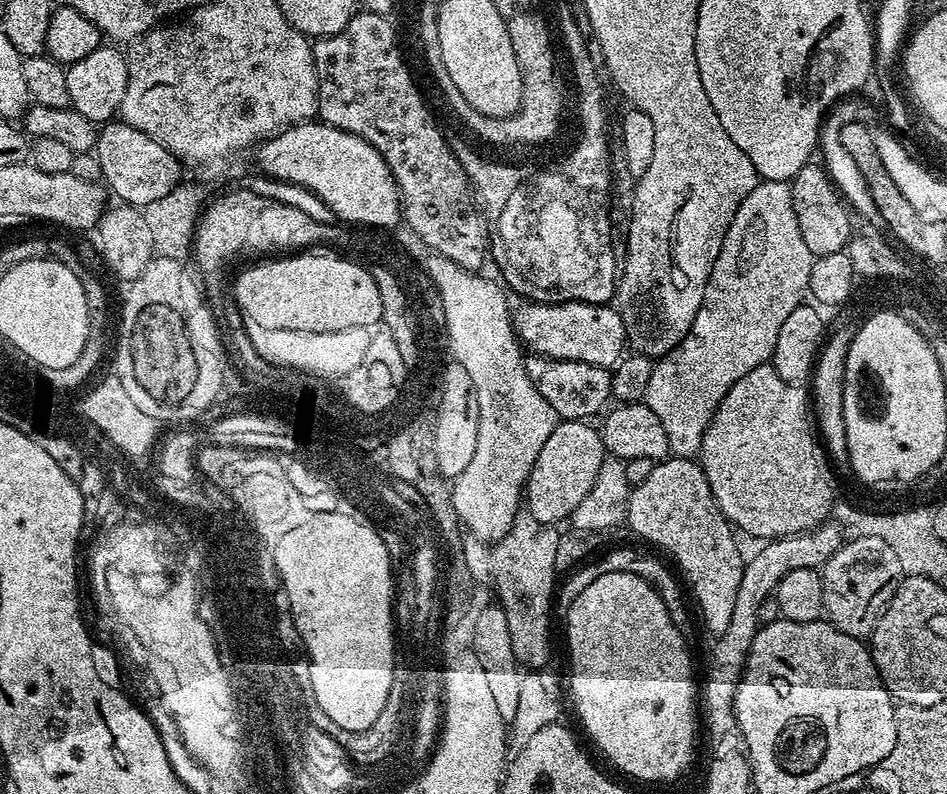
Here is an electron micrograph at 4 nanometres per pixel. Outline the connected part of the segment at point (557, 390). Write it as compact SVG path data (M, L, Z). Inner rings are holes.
M535 354L525 355L523 361L530 382L534 382L538 394L542 394L542 398L546 398L550 406L554 406L561 421L591 421L591 416L599 417L613 399L612 374L607 368L595 368L589 364L569 360L545 360L544 357Z

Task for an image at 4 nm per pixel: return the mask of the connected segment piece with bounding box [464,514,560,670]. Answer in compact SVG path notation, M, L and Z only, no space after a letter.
M520 514L507 534L491 546L480 542L468 542L464 546L466 566L469 567L473 581L477 585L489 584L496 591L496 596L500 599L497 600L498 607L506 614L506 626L510 626L510 638L516 659L532 670L544 670L552 656L552 644L548 641L548 611L552 608L552 600L554 604L554 589L558 584L556 559L559 537L560 532L553 525L543 524L533 516Z

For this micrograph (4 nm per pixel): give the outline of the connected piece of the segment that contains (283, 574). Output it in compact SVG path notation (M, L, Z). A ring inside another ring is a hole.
M320 512L309 520L293 526L289 532L280 536L280 541L274 545L275 569L278 573L279 583L282 585L282 592L288 595L288 604L292 621L303 640L310 663L310 678L313 679L314 695L318 700L318 706L326 710L327 716L338 726L345 730L366 730L374 726L378 714L386 706L387 696L390 694L392 684L392 669L394 665L394 561L387 554L386 546L382 538L371 523L363 519L355 520L344 512Z

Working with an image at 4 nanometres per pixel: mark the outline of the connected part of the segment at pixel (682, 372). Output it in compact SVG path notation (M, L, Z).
M761 179L756 188L742 198L726 230L726 238L706 282L702 306L686 338L652 365L646 402L650 410L654 410L658 422L662 422L662 430L666 430L668 451L673 457L695 457L702 446L704 432L730 386L758 365L771 361L782 322L786 322L786 317L802 303L808 292L813 259L810 246L806 246L802 238L802 230L798 230L791 183Z

